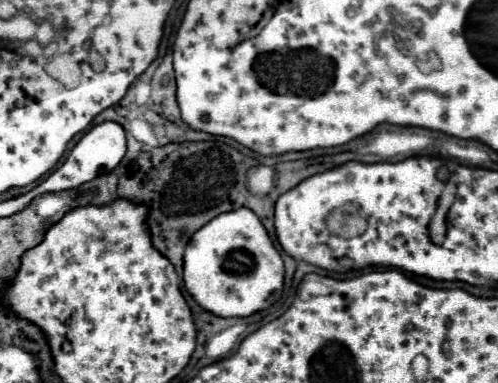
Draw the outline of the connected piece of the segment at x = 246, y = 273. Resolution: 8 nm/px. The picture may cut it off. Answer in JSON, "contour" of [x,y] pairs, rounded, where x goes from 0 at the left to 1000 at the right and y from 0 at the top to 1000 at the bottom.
{"contour":[[[472,546],[408,587],[371,645],[367,739],[380,770],[412,812],[436,828],[500,828],[548,796],[568,760],[568,676],[548,645],[520,567],[496,546]]]}

